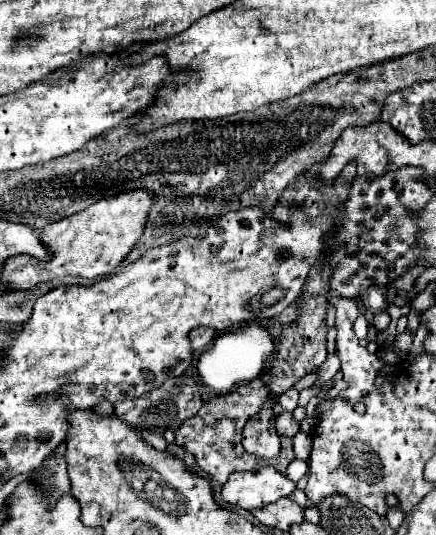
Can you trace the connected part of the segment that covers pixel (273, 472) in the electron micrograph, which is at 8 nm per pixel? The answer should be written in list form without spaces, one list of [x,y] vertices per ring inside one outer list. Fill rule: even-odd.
[[[257,467],[251,471],[233,471],[221,485],[221,497],[229,505],[241,509],[259,509],[281,497],[289,497],[295,483],[281,475],[275,467]]]

